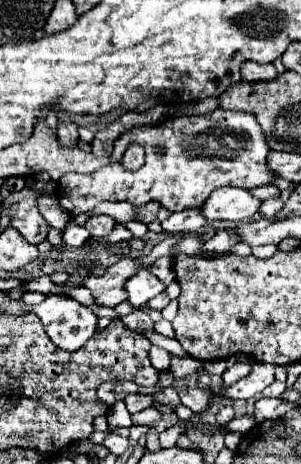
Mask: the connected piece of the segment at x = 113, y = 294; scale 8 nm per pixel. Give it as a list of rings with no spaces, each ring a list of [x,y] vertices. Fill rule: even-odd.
[[[123,257],[119,263],[111,265],[105,275],[87,279],[85,287],[93,293],[93,299],[101,307],[115,307],[127,301],[127,293],[123,293],[123,283],[135,273],[139,267],[133,259]]]

